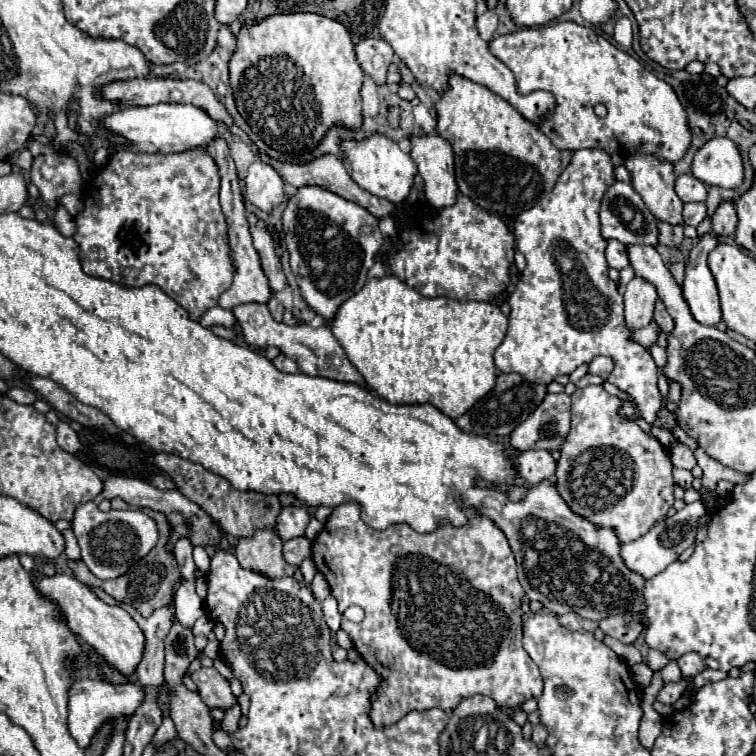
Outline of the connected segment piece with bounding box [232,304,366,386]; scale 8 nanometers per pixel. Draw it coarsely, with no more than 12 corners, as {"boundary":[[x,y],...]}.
{"boundary":[[268,304],[232,314],[254,348],[276,346],[308,376],[366,386],[326,326],[286,326]]}

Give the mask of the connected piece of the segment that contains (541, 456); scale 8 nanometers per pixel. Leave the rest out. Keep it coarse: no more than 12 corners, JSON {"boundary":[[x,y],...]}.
{"boundary":[[548,450],[514,456],[520,476],[532,486],[552,478],[556,460]]}

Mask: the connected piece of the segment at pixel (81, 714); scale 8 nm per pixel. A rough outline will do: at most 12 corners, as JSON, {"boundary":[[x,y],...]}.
{"boundary":[[76,680],[70,734],[82,748],[102,724],[132,716],[140,684]]}

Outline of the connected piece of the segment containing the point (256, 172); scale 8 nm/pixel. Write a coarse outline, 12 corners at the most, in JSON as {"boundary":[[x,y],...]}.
{"boundary":[[256,160],[246,174],[246,198],[270,212],[284,200],[284,180]]}

